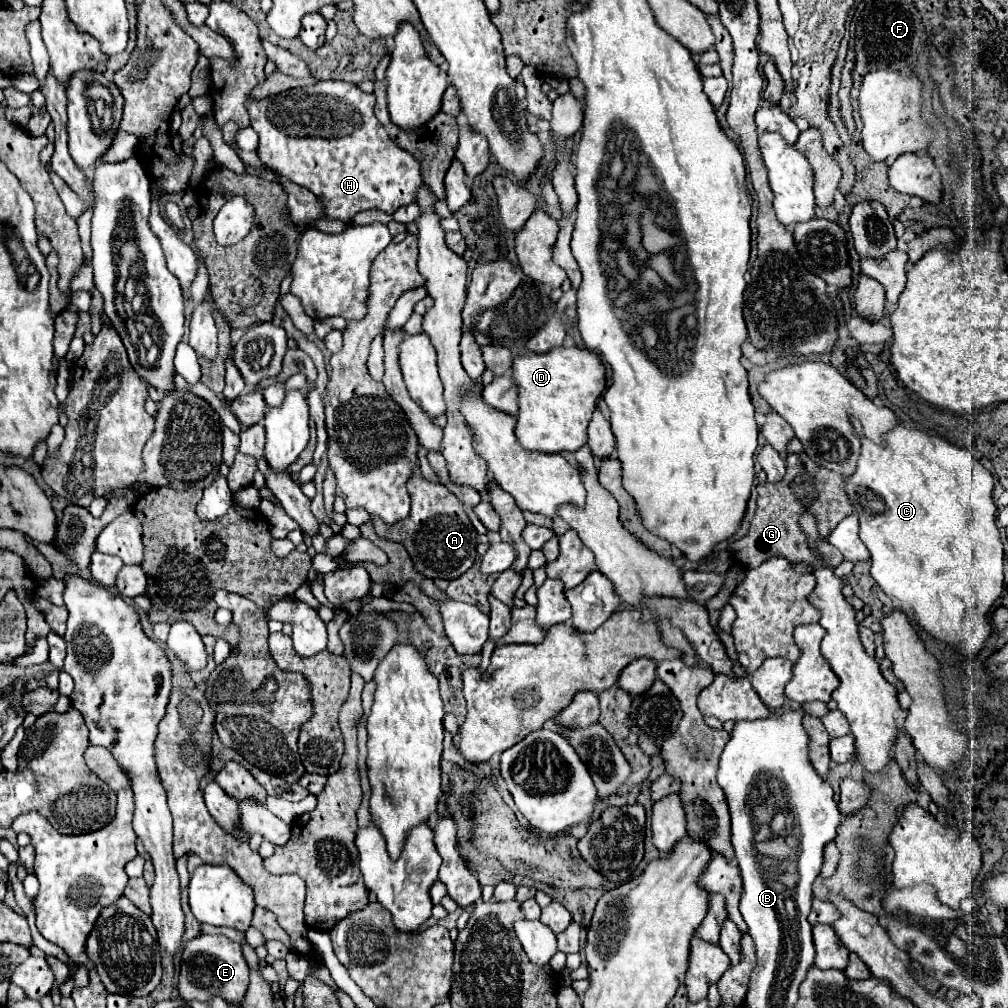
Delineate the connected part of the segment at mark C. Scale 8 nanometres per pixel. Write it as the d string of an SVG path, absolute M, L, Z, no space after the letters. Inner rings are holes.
M852 420L854 424L854 430L856 434L860 434L862 438L862 452L860 452L860 460L858 460L858 468L856 472L846 478L846 494L854 506L854 510L858 512L860 516L860 538L862 542L866 544L866 548L870 550L870 558L872 558L872 578L878 582L878 586L890 596L890 598L896 598L900 600L904 606L910 608L912 616L914 616L914 622L924 630L928 632L932 638L936 638L938 642L946 642L946 644L952 644L958 648L960 654L964 654L966 658L974 658L986 644L986 640L990 638L992 634L992 626L990 626L990 620L988 620L988 612L990 612L990 606L996 602L996 598L1000 596L1002 592L1002 540L1000 540L1000 532L996 528L996 504L992 502L992 486L994 486L994 478L992 474L966 450L966 448L960 448L960 446L954 446L950 444L948 440L940 438L940 436L930 436L926 432L918 432L914 428L906 428L906 426L896 426L892 432L886 434L886 444L888 448L880 446L880 444L874 444L872 440L868 440L862 432L862 424L858 420ZM868 494L872 494L878 502L884 504L884 510L882 512L874 512L872 510L872 504L868 502Z

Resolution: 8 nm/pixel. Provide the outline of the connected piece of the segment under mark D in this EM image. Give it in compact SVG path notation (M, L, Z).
M554 348L546 354L524 354L514 358L512 366L512 376L518 382L518 426L516 426L516 436L520 444L528 450L538 450L538 452L576 452L586 444L586 428L592 418L592 412L596 410L596 400L600 394L606 390L606 368L602 360L588 348Z

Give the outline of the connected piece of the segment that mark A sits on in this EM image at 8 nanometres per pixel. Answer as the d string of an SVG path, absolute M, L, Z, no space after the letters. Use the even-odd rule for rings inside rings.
M416 468L416 472L412 472L412 476L408 478L408 494L412 502L422 502L422 506L414 506L410 510L410 516L398 520L396 524L384 524L379 517L371 517L378 536L382 536L382 530L386 530L388 532L386 538L400 540L406 546L408 554L412 556L414 568L428 578L454 580L462 576L476 562L478 556L476 554L478 534L472 522L468 520L462 502L452 492L448 492L448 488L426 480L420 468ZM436 562L438 562L438 570L436 570Z

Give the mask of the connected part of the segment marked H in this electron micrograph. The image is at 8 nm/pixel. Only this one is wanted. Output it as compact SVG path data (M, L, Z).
M334 80L292 88L262 100L248 98L250 128L254 128L258 134L258 158L266 168L314 192L324 204L326 218L352 222L356 212L370 208L394 214L400 206L408 206L416 200L416 188L422 184L420 162L410 152L398 148L388 132L384 132L382 124L374 116L374 104L374 94L362 92L356 84Z

